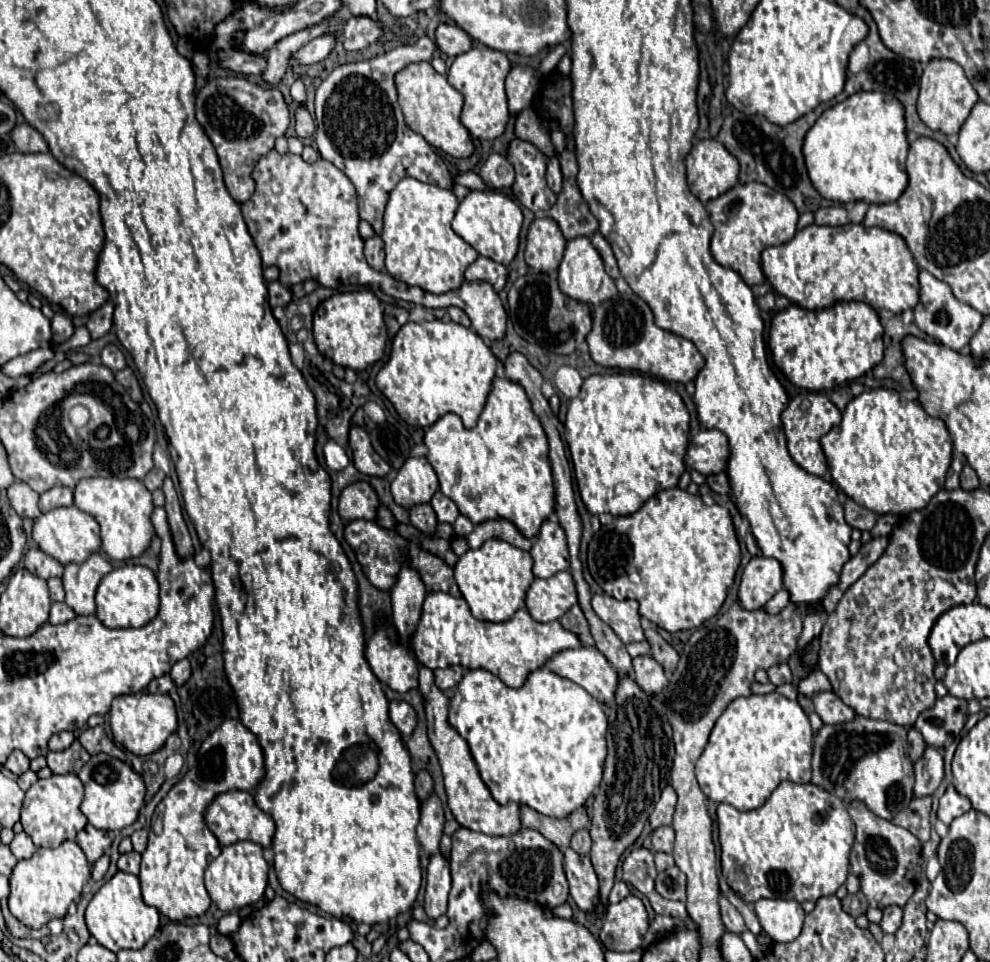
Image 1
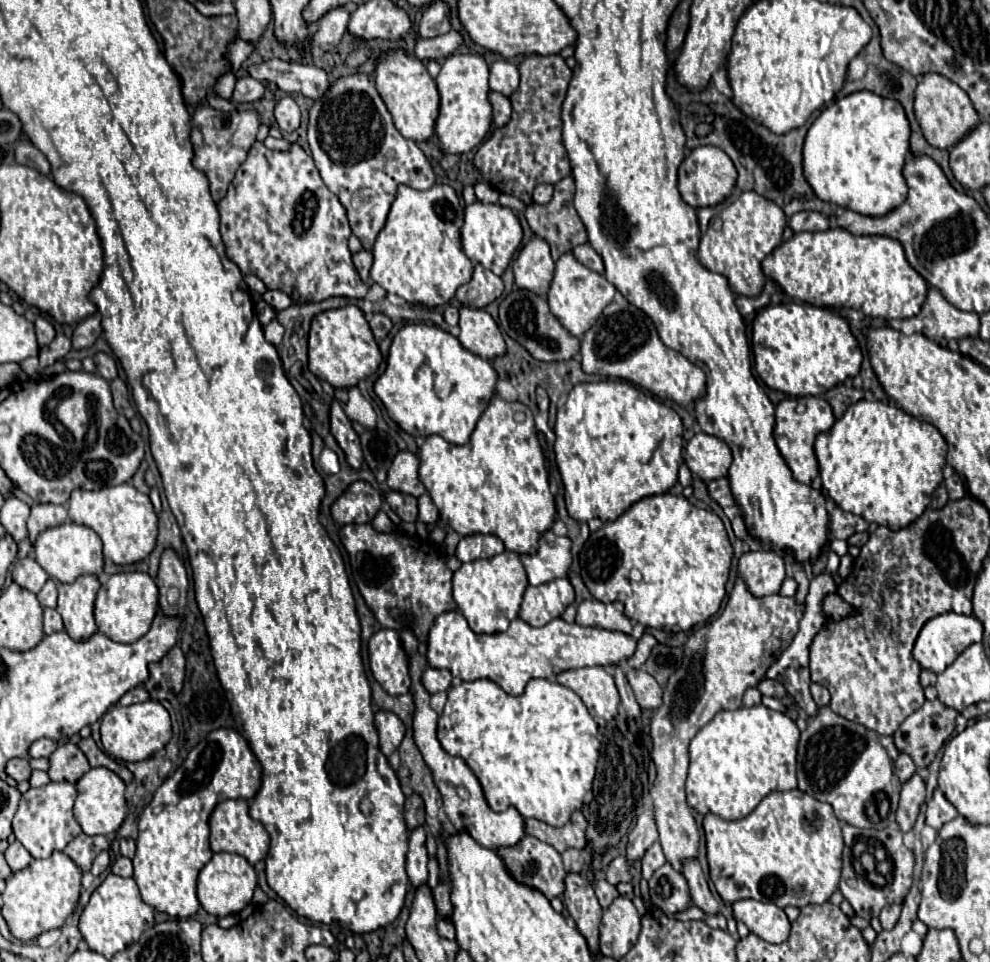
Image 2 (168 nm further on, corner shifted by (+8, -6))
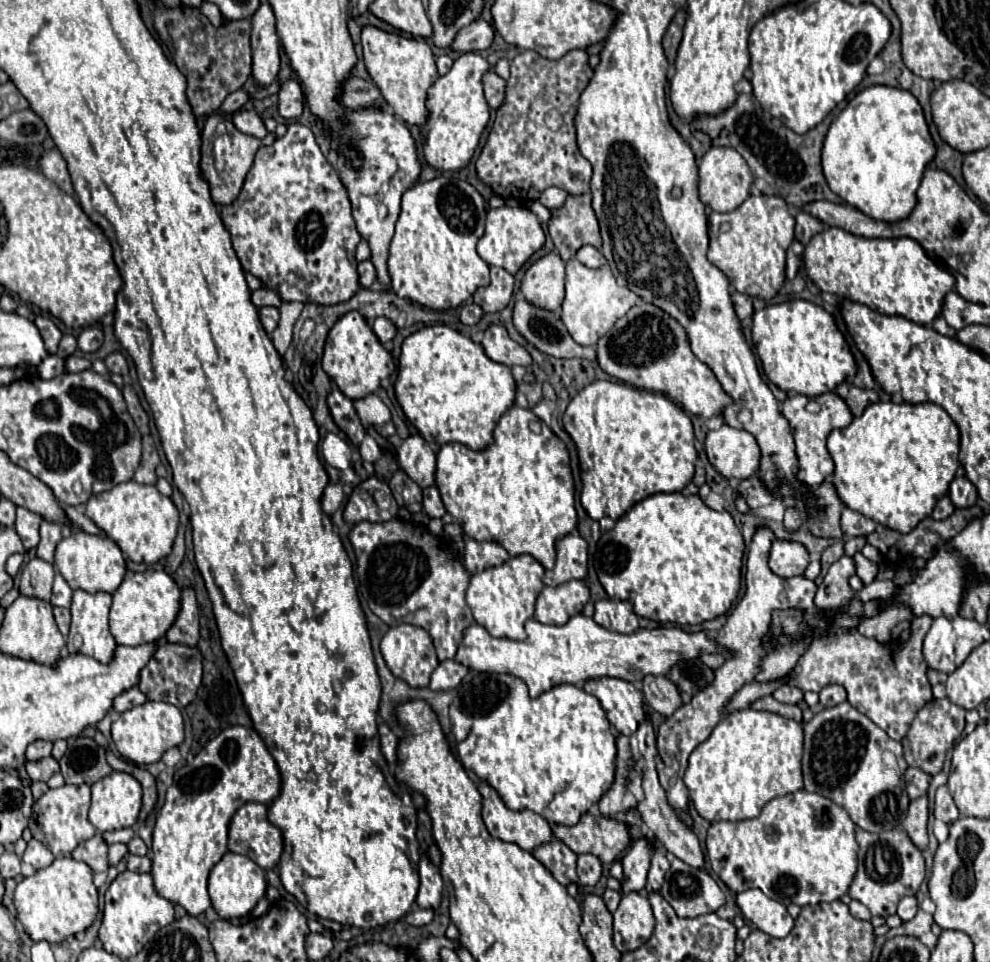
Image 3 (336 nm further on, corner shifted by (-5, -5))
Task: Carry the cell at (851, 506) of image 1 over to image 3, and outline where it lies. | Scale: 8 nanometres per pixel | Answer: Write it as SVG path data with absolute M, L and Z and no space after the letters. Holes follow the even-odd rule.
M846 508L842 512L842 532L844 536L868 536L876 528L876 522L862 516L860 512L854 512Z

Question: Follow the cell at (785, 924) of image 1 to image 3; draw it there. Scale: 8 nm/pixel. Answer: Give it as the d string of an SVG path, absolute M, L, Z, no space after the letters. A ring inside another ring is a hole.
M744 890L736 896L736 904L742 910L744 918L758 930L774 936L784 938L790 934L794 920L786 912L786 906L768 898L762 890Z

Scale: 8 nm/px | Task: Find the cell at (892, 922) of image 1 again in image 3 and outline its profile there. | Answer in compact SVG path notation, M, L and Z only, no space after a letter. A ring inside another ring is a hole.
M906 896L906 898L902 898L902 902L898 904L898 916L900 916L904 922L912 920L914 914L916 914L916 910L918 910L916 896Z

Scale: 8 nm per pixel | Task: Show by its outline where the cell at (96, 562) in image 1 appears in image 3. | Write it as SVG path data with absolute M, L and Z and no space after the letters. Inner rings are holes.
M76 590L72 596L72 624L70 624L70 634L66 648L70 654L84 654L90 656L102 664L108 664L114 660L114 650L116 650L116 640L112 638L108 630L108 612L110 612L112 596L106 592L98 594L88 594L84 590Z

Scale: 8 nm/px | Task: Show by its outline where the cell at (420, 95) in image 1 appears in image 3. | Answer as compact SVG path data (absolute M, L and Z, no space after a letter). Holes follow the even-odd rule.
M376 26L362 28L362 50L364 64L380 88L386 104L392 108L396 116L400 116L408 124L422 126L428 118L426 110L426 90L438 80L438 70L434 64L434 54L426 42L418 42L414 38L404 38L394 32L380 30Z

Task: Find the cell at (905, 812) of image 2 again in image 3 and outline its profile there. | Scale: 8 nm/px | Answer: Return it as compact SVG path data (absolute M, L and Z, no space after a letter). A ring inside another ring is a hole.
M922 796L914 802L910 802L908 808L908 816L902 822L908 838L914 842L914 846L918 846L920 850L924 850L928 846L928 798Z

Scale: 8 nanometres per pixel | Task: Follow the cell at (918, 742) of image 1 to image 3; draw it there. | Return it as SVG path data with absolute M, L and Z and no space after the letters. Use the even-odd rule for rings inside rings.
M908 768L904 774L904 780L906 780L906 792L908 792L910 800L916 800L926 794L926 790L928 790L928 774L926 772L922 772L918 768Z

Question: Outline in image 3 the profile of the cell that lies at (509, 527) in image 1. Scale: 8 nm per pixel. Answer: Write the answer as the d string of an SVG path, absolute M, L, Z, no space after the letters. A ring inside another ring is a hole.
M466 540L466 548L464 548L464 568L466 572L478 574L490 566L500 566L502 562L506 562L510 556L508 552L496 544L496 542L476 542L476 540Z

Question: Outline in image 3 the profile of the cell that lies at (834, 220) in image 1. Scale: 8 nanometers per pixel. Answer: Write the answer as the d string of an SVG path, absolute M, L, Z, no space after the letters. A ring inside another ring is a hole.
M798 212L796 214L796 228L794 228L794 238L802 244L808 244L812 236L820 234L824 230L824 224L818 222L816 218L812 218L806 212Z

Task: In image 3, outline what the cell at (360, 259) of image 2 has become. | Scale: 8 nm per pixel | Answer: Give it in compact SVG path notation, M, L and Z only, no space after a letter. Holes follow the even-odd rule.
M364 260L358 264L358 278L360 278L362 288L372 286L372 282L376 280L376 270L374 270L374 264L370 260Z

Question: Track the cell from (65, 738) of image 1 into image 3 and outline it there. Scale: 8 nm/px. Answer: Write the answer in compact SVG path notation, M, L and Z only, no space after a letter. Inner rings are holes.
M38 740L38 742L32 742L28 748L26 748L26 762L34 762L34 760L40 760L40 758L46 758L52 750L52 744L46 742L46 740Z

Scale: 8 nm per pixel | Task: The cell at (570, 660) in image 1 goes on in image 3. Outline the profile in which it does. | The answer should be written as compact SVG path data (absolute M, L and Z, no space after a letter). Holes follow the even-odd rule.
M598 678L588 680L584 690L596 696L610 720L620 734L634 734L636 728L646 720L646 704L642 692L620 678Z

